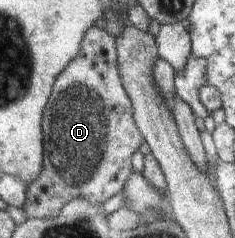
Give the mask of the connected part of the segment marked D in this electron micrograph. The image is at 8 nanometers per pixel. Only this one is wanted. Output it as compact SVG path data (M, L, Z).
M89 28L81 40L79 54L55 79L53 92L45 108L41 123L44 146L41 174L35 182L27 185L27 200L23 206L28 219L55 218L73 198L85 198L91 204L103 204L123 190L133 170L131 157L144 142L135 124L132 108L117 66L116 39L103 28Z

